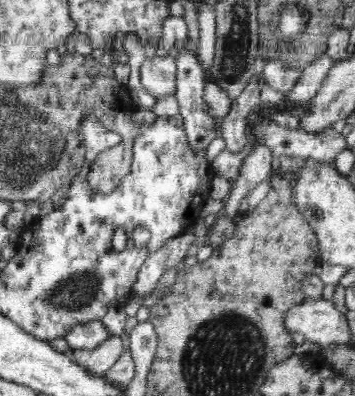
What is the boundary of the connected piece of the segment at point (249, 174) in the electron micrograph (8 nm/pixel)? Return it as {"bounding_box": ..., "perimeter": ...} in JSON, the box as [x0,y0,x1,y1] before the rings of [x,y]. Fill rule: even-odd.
{"bounding_box":[222,144,275,219],"perimeter":[[[267,144],[255,145],[254,150],[243,160],[239,170],[239,178],[233,186],[231,196],[224,201],[222,215],[234,219],[239,213],[239,206],[247,194],[249,194],[260,182],[267,179],[273,171],[275,156]]]}

